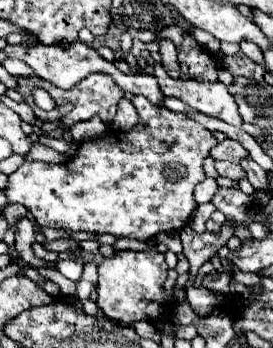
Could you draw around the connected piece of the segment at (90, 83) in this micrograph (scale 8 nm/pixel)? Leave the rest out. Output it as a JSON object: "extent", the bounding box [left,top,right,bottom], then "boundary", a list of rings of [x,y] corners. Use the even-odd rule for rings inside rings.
{"extent":[17,74,123,126],"boundary":[[[93,74],[93,76],[87,76],[85,80],[81,80],[81,84],[75,84],[71,90],[59,90],[59,88],[53,88],[53,84],[49,84],[49,82],[45,82],[45,80],[41,80],[41,78],[19,78],[19,88],[17,88],[23,96],[25,96],[25,102],[33,108],[33,112],[35,112],[35,116],[39,118],[39,120],[43,120],[43,122],[55,122],[57,120],[57,116],[59,116],[59,120],[63,122],[63,126],[71,126],[71,124],[75,124],[75,122],[83,122],[83,120],[91,120],[93,116],[99,116],[105,124],[111,124],[111,120],[113,120],[113,116],[115,116],[115,112],[117,112],[117,102],[123,98],[123,92],[121,92],[121,88],[117,88],[115,84],[113,84],[113,78],[111,76],[105,76],[105,74]],[[35,88],[43,88],[43,90],[47,90],[49,94],[51,94],[51,98],[55,100],[55,104],[57,104],[57,108],[59,106],[63,106],[63,104],[73,104],[75,108],[67,114],[67,116],[59,116],[59,112],[55,110],[55,112],[45,112],[45,110],[41,110],[35,102],[33,102],[33,90]]]}

